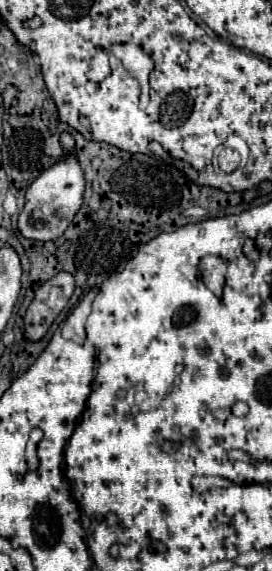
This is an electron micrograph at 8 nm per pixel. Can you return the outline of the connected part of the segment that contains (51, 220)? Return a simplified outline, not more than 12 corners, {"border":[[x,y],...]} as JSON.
{"border":[[71,159],[27,189],[21,235],[51,241],[81,207],[83,171]]}

